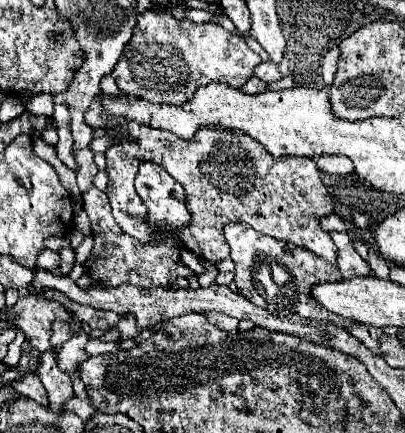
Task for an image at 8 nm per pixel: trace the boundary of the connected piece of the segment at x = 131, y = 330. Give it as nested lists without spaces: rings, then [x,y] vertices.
[[[121,319],[117,325],[115,325],[119,331],[121,331],[121,335],[123,335],[123,339],[133,339],[133,337],[137,337],[141,331],[137,329],[137,325],[135,325],[135,319]]]

